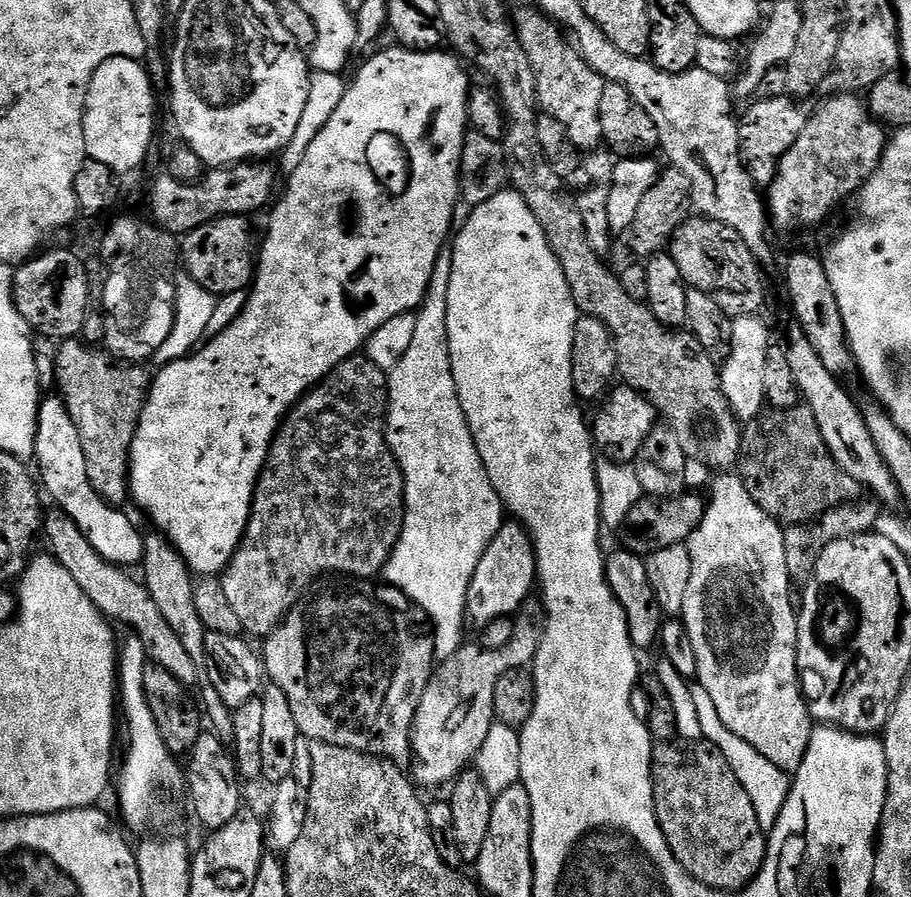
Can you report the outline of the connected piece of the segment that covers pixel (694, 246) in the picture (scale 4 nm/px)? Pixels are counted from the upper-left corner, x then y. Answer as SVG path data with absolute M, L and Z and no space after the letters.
M699 214L693 215L672 235L670 251L674 262L678 262L678 270L682 270L684 283L714 298L729 318L764 312L764 303L768 300L768 288L764 285L765 269L754 258L746 242L730 230L730 226L722 226L722 222L714 222Z

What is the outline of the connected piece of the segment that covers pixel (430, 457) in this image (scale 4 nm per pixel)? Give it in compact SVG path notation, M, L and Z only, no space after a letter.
M444 243L434 266L434 274L430 278L430 286L424 295L424 302L415 315L407 312L398 314L398 318L390 318L386 326L378 326L378 330L374 330L366 345L368 360L374 362L374 366L390 369L387 373L388 447L396 455L396 461L400 463L404 475L404 525L382 576L391 587L406 593L428 615L436 637L434 650L440 658L453 656L465 643L464 611L468 605L470 578L474 578L474 570L478 570L478 562L482 562L486 546L494 542L494 534L498 534L500 527L506 523L504 503L486 474L484 463L468 429L458 390L454 386L446 330L446 302L453 258L452 244Z

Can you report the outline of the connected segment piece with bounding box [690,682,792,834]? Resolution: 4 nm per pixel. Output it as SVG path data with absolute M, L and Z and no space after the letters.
M699 682L691 685L690 698L694 698L694 707L698 714L698 723L702 726L703 739L714 745L726 758L726 762L730 762L738 782L742 782L742 790L746 790L746 794L750 794L750 803L754 806L754 814L758 814L758 826L762 826L765 834L771 833L774 822L778 822L778 814L786 802L788 791L792 785L789 773L774 766L774 762L770 762L770 758L758 754L758 750L754 750L754 746L750 746L750 742L742 742L742 738L738 738L738 734L726 730L722 718L718 718L718 710L714 710L714 702L710 698L710 694L706 694L706 690Z

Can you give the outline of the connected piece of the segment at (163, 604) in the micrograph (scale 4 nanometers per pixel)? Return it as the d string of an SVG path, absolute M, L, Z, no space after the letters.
M152 530L152 533L148 532L144 536L142 570L144 570L142 582L150 598L154 598L162 618L166 618L170 630L174 630L174 635L182 641L186 654L190 654L190 658L197 662L203 661L204 643L209 633L202 626L202 618L198 618L198 609L194 606L194 590L196 589L194 573L182 558L180 551L159 530Z

